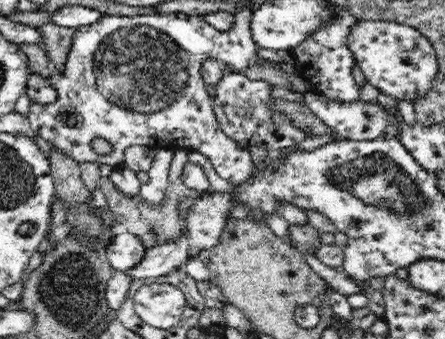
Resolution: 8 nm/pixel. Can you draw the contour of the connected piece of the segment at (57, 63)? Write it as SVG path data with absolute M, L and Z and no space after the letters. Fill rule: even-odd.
M54 22L43 23L40 27L42 34L42 47L50 59L51 68L63 69L68 53L70 52L71 38L74 30L58 26Z

